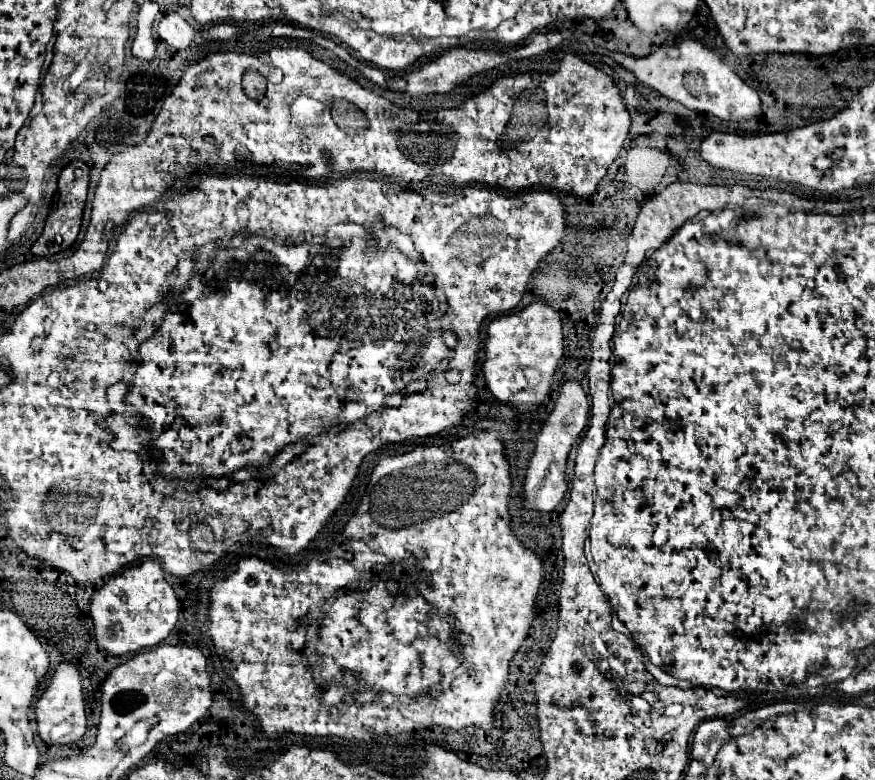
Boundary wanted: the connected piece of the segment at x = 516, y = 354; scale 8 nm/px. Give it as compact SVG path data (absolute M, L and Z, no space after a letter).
M537 300L518 313L498 317L488 327L488 339L484 351L486 361L482 371L496 399L506 403L506 397L510 397L512 393L530 389L534 391L538 400L536 407L539 407L550 393L554 371L558 369L558 363L564 355L564 335L560 315L546 303Z

